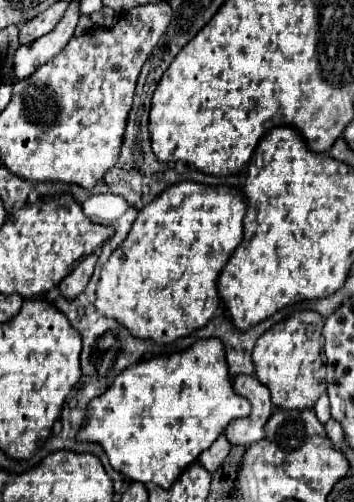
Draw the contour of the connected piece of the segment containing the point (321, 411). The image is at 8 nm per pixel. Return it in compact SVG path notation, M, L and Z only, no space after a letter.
M321 395L319 397L319 401L317 401L317 405L315 405L315 415L317 415L317 419L325 425L331 417L329 417L329 399L327 399L327 395Z

